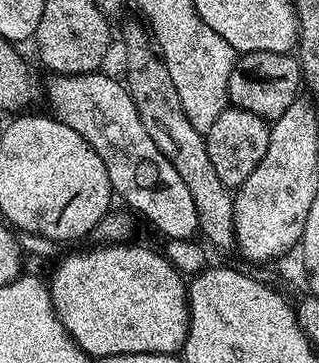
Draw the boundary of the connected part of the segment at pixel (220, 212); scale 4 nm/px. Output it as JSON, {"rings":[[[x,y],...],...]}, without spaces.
{"rings":[[[131,19],[123,27],[123,55],[127,58],[127,92],[133,97],[133,105],[137,105],[137,114],[141,117],[141,125],[145,125],[145,133],[153,137],[153,145],[157,145],[157,149],[161,149],[161,153],[169,157],[169,165],[173,165],[173,169],[177,169],[177,174],[181,176],[181,181],[185,181],[189,197],[193,197],[193,205],[197,205],[199,231],[211,241],[212,248],[230,248],[235,235],[232,225],[232,188],[227,187],[225,181],[221,181],[221,177],[217,177],[213,170],[204,132],[193,129],[193,121],[185,117],[185,109],[181,109],[181,97],[177,97],[177,85],[158,46],[153,42],[150,30],[140,23]]]}

